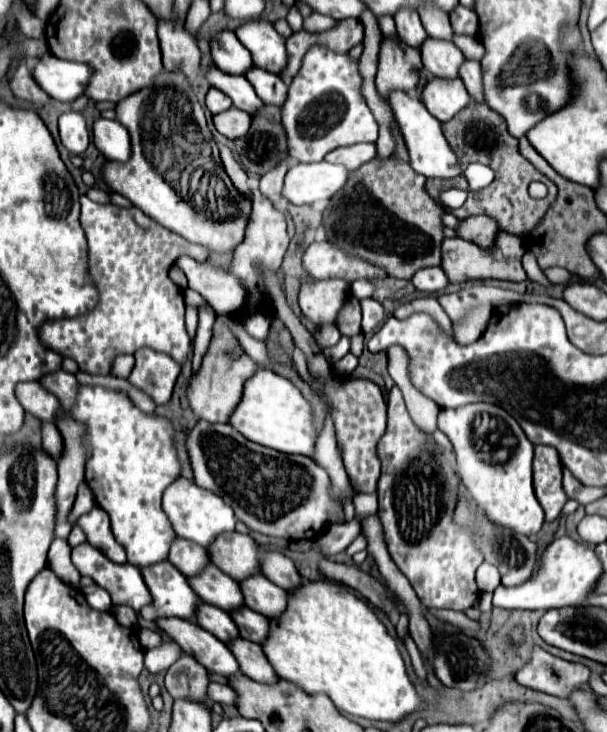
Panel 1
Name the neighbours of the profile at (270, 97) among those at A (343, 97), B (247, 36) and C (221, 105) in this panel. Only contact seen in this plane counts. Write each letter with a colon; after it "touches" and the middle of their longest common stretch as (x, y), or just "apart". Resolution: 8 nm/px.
A: touches (287, 96)
B: touches (266, 70)
C: apart

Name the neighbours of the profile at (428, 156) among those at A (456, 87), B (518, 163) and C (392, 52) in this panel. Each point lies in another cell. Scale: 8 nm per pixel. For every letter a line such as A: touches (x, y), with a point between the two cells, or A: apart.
A: touches (429, 111)
B: touches (454, 153)
C: touches (400, 91)

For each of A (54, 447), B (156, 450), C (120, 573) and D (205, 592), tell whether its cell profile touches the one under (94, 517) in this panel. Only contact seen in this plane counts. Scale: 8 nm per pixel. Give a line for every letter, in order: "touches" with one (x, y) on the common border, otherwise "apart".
A: apart
B: touches (112, 531)
C: touches (104, 554)
D: apart

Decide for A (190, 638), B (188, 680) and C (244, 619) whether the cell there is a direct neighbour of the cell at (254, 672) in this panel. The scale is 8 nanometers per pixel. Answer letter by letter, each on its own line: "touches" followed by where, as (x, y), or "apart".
A: touches (235, 657)
B: apart
C: touches (250, 640)

